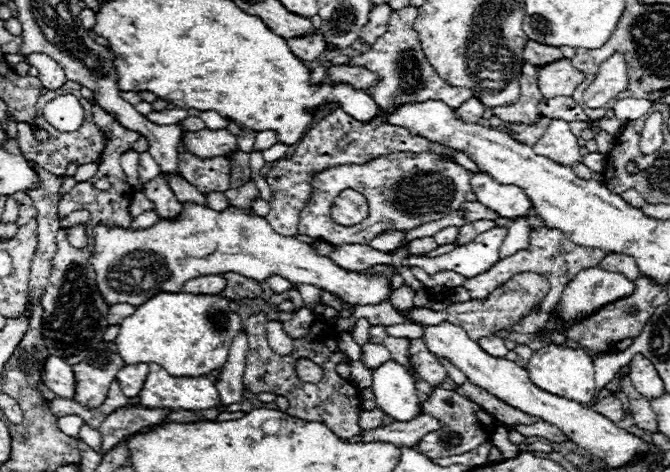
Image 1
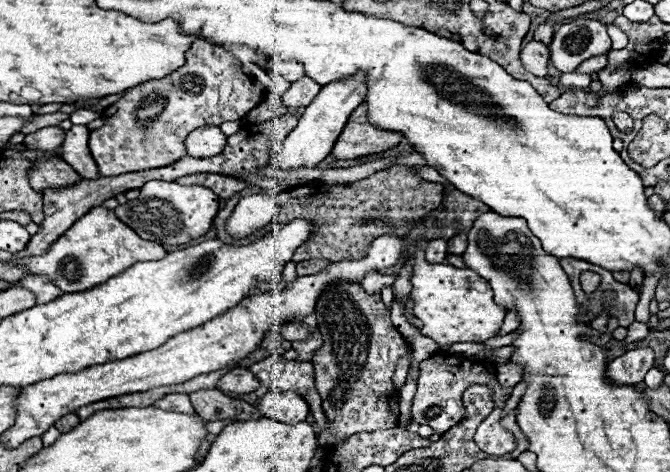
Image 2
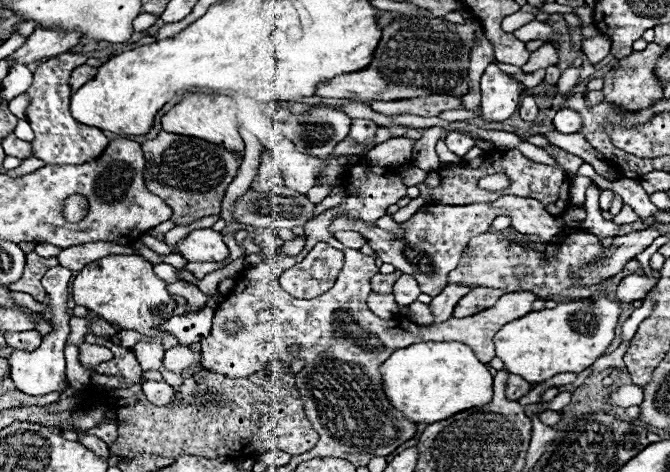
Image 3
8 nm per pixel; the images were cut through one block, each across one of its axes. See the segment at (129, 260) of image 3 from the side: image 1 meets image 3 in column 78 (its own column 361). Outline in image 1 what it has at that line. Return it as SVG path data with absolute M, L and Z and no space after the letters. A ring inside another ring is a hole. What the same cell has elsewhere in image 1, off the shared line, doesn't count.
M184 206L182 214L174 220L156 222L148 230L132 230L118 226L98 224L92 230L92 268L96 270L96 286L104 300L114 304L140 306L158 292L180 292L188 278L200 274L226 274L236 272L264 282L278 274L288 282L312 284L326 292L336 294L350 306L380 304L390 298L390 280L384 272L360 274L336 266L330 256L320 256L316 250L296 240L294 236L276 234L268 222L250 210L228 206L216 212L208 206Z

